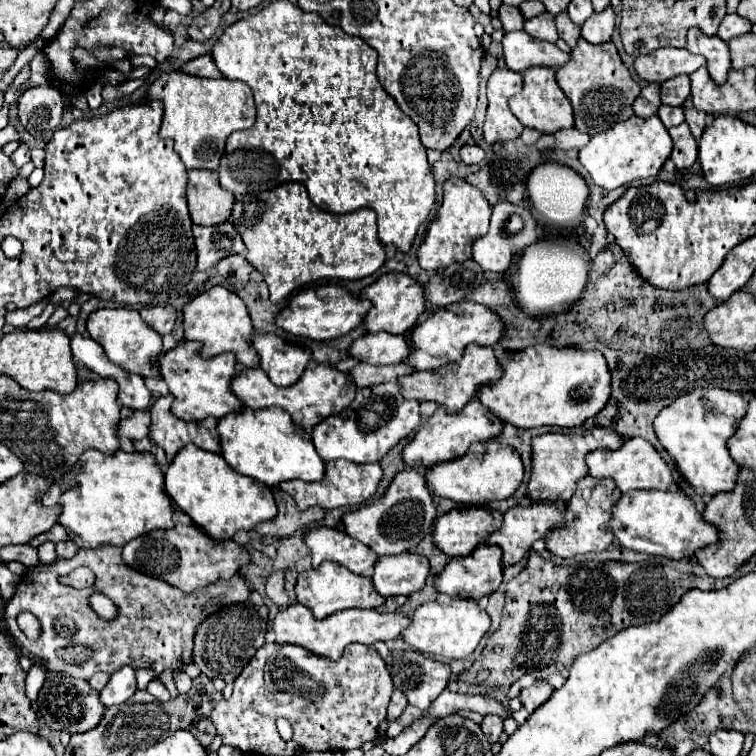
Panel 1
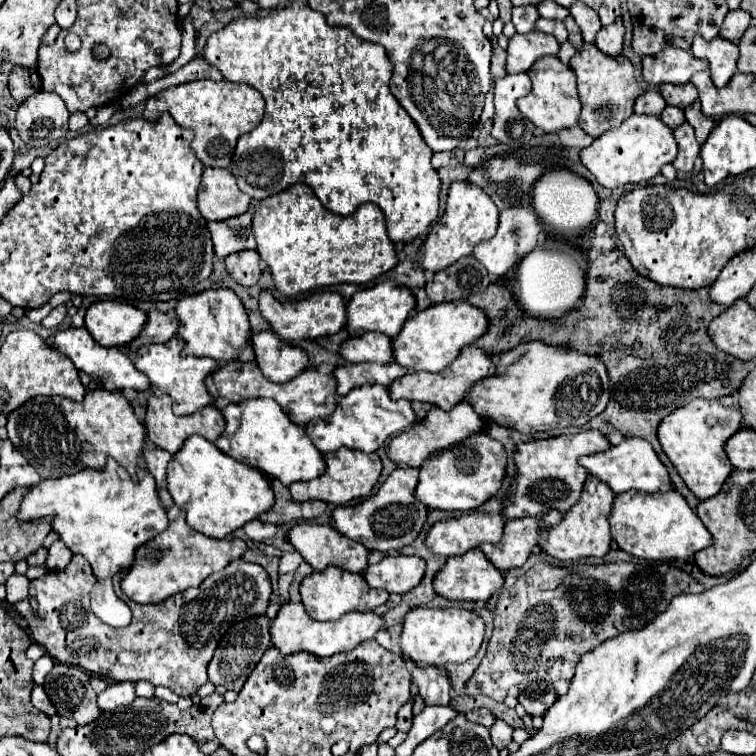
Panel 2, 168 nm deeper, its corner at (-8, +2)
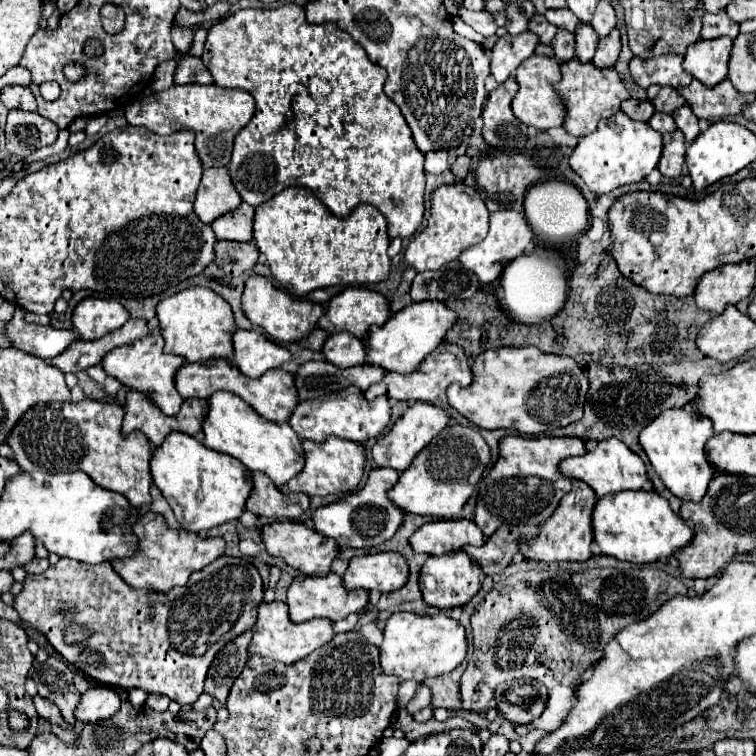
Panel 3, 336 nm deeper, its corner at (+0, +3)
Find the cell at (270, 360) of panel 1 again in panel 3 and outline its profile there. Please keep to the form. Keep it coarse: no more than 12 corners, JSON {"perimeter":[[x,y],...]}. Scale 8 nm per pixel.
{"perimeter":[[254,330],[232,334],[234,362],[248,378],[280,368],[286,348]]}

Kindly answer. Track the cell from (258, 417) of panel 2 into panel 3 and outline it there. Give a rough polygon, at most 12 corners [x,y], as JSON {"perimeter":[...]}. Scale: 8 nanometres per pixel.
{"perimeter":[[236,394],[208,398],[204,446],[268,474],[304,468],[288,422],[254,414]]}

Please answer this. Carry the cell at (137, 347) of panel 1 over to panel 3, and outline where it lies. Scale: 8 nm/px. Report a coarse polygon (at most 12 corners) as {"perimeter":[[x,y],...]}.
{"perimeter":[[84,298],[72,312],[82,340],[98,340],[128,320],[104,298]]}

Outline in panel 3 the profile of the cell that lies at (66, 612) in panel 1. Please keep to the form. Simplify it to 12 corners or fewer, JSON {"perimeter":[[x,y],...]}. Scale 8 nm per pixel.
{"perimeter":[[220,556],[170,592],[110,562],[28,574],[16,612],[80,672],[186,706],[256,622]]}

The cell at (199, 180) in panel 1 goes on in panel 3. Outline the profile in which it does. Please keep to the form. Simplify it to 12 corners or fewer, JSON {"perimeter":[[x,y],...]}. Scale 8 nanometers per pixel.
{"perimeter":[[226,168],[204,170],[194,212],[204,224],[242,198]]}

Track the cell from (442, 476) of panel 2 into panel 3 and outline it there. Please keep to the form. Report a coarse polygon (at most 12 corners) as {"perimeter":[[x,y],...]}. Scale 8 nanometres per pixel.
{"perimeter":[[446,426],[390,490],[408,514],[456,518],[490,462]]}

